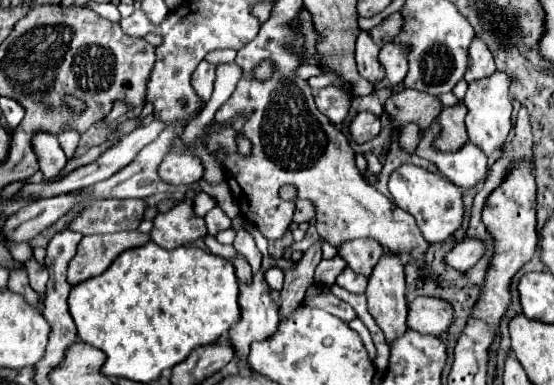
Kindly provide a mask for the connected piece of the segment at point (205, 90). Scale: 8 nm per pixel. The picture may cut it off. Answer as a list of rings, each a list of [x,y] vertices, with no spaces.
[[[201,62],[193,76],[191,76],[191,84],[193,84],[193,90],[197,90],[197,96],[201,98],[201,108],[209,102],[211,98],[211,92],[213,92],[213,80],[215,80],[215,66],[209,64],[209,62]]]

